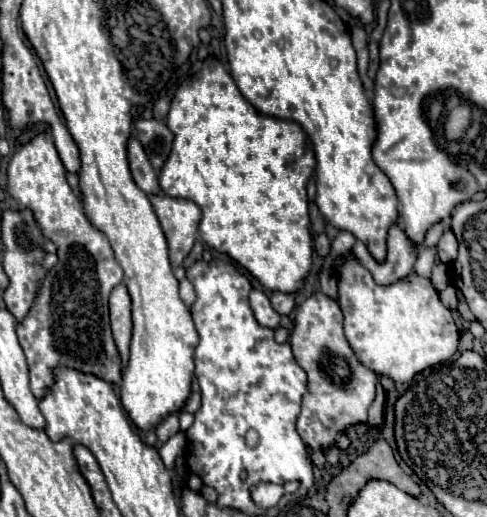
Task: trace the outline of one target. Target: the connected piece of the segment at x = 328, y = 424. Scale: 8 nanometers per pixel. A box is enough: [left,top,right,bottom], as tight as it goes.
[292,292,378,452]

